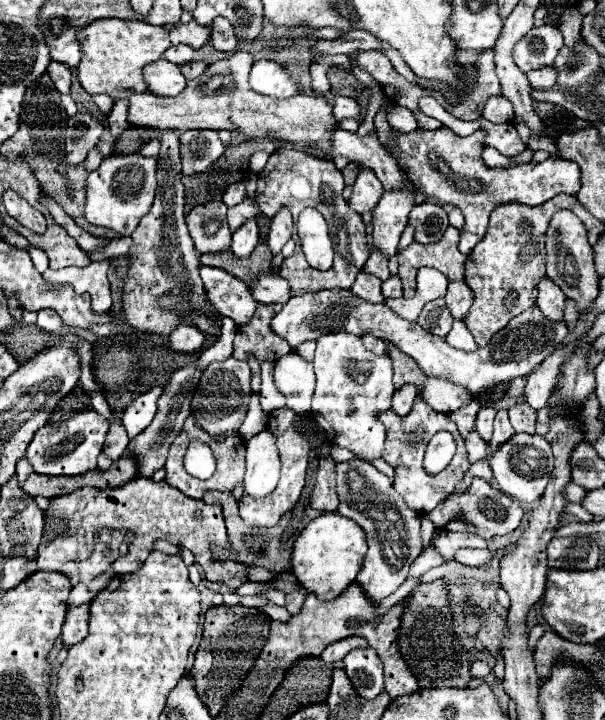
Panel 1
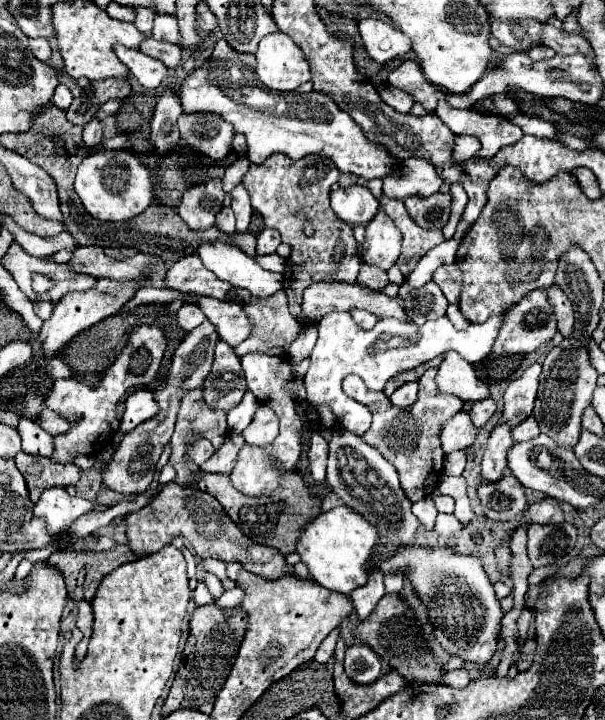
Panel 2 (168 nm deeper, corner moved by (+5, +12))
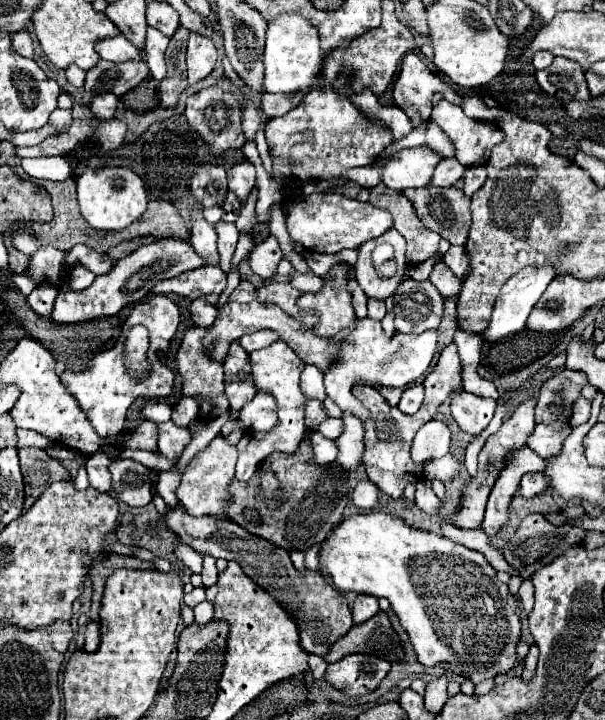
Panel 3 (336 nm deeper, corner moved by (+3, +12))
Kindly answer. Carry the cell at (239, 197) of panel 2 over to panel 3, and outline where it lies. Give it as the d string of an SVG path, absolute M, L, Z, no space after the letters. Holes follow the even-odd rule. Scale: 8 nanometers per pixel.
M250 162L236 164L228 170L228 188L244 202L256 184L256 168Z

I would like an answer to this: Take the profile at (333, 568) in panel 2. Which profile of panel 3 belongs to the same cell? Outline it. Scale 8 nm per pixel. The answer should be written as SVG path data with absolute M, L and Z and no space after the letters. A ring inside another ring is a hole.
M368 512L368 514L352 514L352 516L344 518L338 524L338 528L332 528L328 532L326 540L320 544L318 560L320 560L320 572L328 574L332 578L334 586L340 592L350 592L352 590L352 592L358 592L358 594L372 594L372 596L378 596L378 598L388 598L390 604L392 604L392 610L398 614L402 626L410 634L410 640L412 640L412 646L414 646L414 650L418 654L418 660L424 666L442 666L446 670L454 670L456 674L462 674L462 676L470 678L474 684L478 684L484 678L494 678L498 674L504 674L514 666L514 662L516 662L516 644L520 642L520 604L518 604L518 598L508 592L508 586L502 584L496 578L496 570L486 562L484 554L480 554L476 550L470 550L470 548L466 548L462 544L456 544L456 542L452 542L452 540L448 540L444 536L414 530L412 526L404 524L404 520L400 520L396 516L390 516L386 512Z

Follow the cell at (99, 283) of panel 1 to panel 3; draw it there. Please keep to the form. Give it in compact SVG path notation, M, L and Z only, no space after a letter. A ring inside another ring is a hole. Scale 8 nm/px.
M260 330L260 332L248 332L246 336L242 336L238 342L242 344L242 348L248 352L248 350L256 350L256 348L264 348L268 344L274 344L276 340L280 340L280 336L274 332L274 330Z

